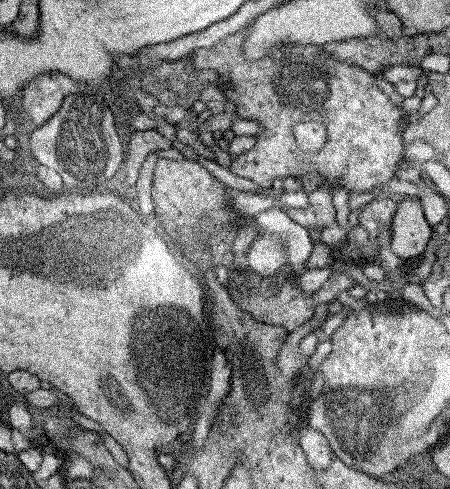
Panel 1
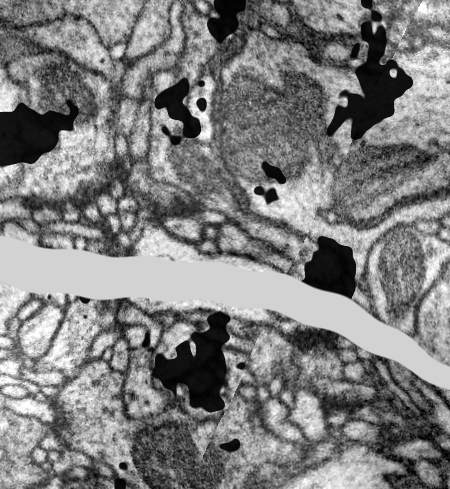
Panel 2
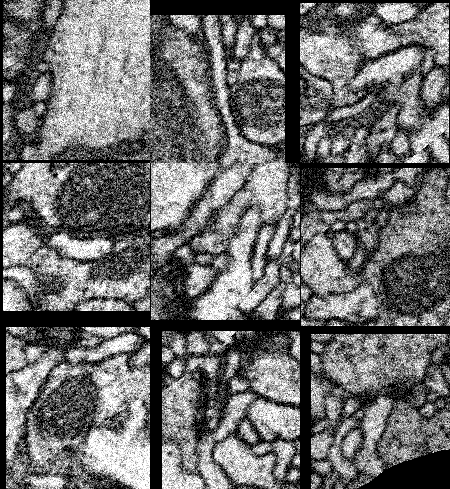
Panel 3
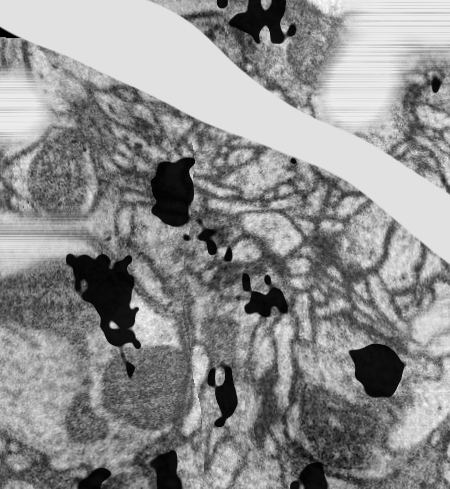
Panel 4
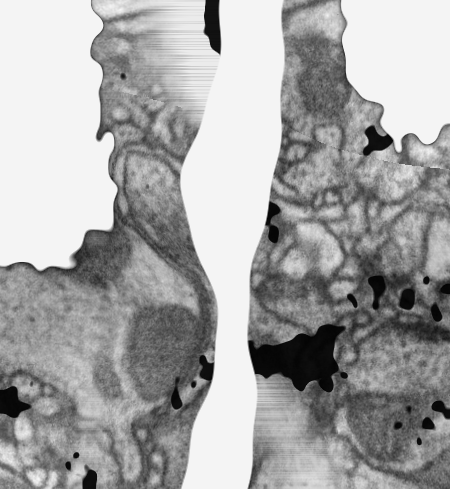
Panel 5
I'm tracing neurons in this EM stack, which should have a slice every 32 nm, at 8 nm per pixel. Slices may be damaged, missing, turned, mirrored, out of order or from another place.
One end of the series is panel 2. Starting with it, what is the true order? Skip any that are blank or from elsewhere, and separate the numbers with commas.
2, 3, 4, 5, 1

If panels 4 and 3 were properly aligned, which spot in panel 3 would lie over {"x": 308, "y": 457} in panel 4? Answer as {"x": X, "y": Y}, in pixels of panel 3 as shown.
{"x": 39, "y": 392}

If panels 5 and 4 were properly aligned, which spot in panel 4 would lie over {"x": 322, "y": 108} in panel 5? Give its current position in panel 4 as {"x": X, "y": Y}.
{"x": 316, "y": 80}

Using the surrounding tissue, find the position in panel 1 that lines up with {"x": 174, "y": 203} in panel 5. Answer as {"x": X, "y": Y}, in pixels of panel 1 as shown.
{"x": 207, "y": 203}

